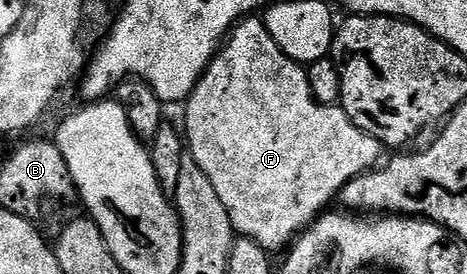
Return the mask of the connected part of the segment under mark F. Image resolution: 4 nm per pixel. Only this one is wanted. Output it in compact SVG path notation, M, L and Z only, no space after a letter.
M246 17L229 32L221 50L214 55L209 67L195 85L193 94L189 96L183 110L185 110L183 134L187 140L188 154L192 155L195 165L199 165L199 169L203 169L203 173L207 173L207 181L211 181L211 186L214 187L219 201L223 201L223 209L227 209L227 217L231 217L234 232L238 236L263 245L263 249L270 253L281 250L284 252L293 240L311 226L318 215L330 206L328 203L332 199L334 202L340 196L343 185L347 185L347 181L359 177L364 171L374 170L382 162L382 143L354 125L340 105L319 103L314 99L309 84L308 70L302 64L292 60L291 57L287 57L286 53L283 53L283 50L275 43L275 39L271 37L271 33L266 29L264 18L261 17Z

